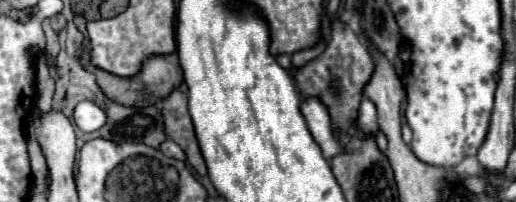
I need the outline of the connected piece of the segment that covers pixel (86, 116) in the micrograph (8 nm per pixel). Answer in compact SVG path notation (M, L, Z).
M80 101L74 109L74 123L80 131L96 131L104 125L104 111L92 101Z

